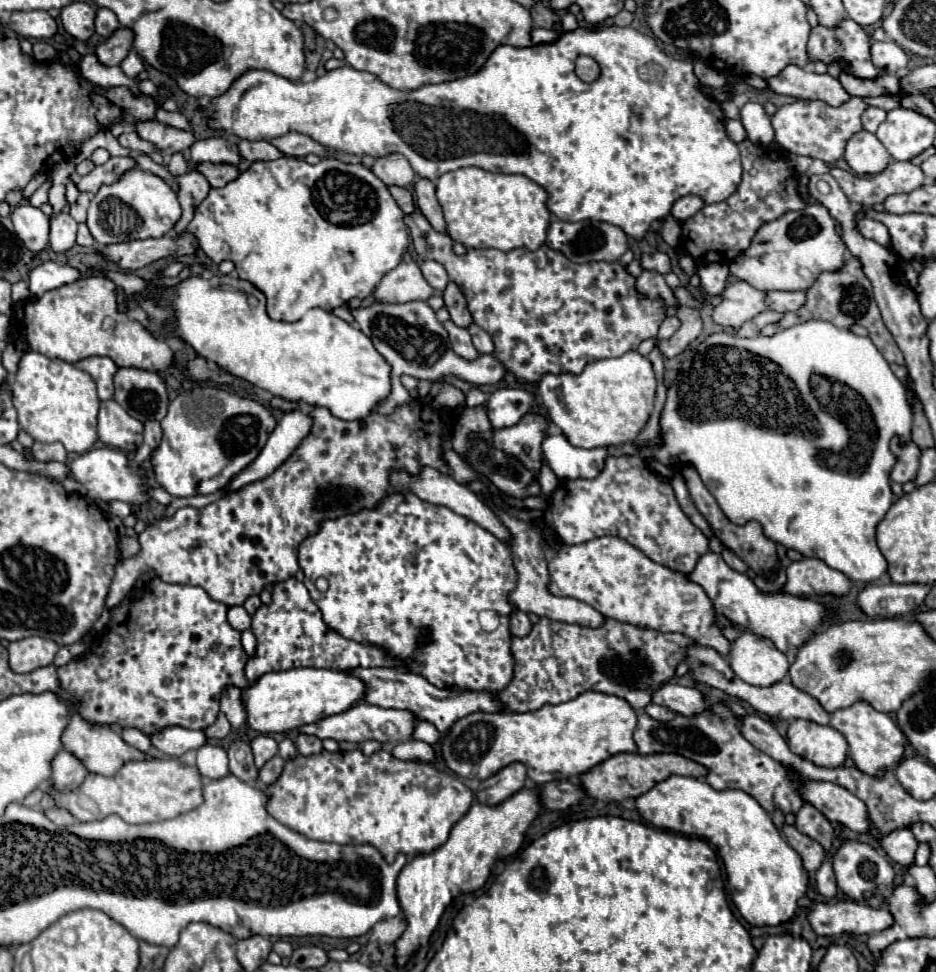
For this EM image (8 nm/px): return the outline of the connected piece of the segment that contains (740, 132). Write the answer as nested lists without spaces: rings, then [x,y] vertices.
[[[727,121],[727,135],[729,135],[735,143],[741,143],[741,141],[747,137],[747,131],[743,129],[741,121]]]

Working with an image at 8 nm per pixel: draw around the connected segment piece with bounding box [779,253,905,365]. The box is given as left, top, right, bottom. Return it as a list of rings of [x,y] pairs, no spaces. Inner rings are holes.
[[[847,253],[847,265],[839,271],[839,273],[823,273],[815,285],[811,289],[807,289],[807,305],[803,305],[803,309],[795,311],[795,313],[785,313],[785,317],[779,321],[779,327],[793,327],[797,323],[805,323],[811,319],[821,319],[821,321],[829,321],[835,327],[851,327],[851,325],[861,325],[869,331],[871,341],[875,343],[875,347],[883,353],[883,357],[889,363],[897,363],[897,365],[905,365],[903,353],[899,351],[893,335],[887,331],[877,301],[873,297],[871,291],[871,283],[867,281],[865,273],[859,269],[859,263]]]

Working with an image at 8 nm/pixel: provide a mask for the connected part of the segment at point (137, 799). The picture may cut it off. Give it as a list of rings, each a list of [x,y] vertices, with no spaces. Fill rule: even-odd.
[[[147,757],[141,761],[129,761],[113,777],[89,773],[83,785],[71,793],[55,793],[51,789],[57,807],[71,811],[79,821],[99,821],[107,815],[119,815],[127,823],[153,823],[187,813],[203,803],[203,783],[197,767],[191,767],[171,757]]]

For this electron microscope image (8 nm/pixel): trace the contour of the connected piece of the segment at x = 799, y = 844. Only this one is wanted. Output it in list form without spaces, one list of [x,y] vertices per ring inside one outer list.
[[[783,825],[783,835],[785,835],[787,843],[801,855],[803,867],[807,871],[817,871],[823,861],[823,847],[817,841],[813,841],[811,837],[799,833],[795,825]]]

